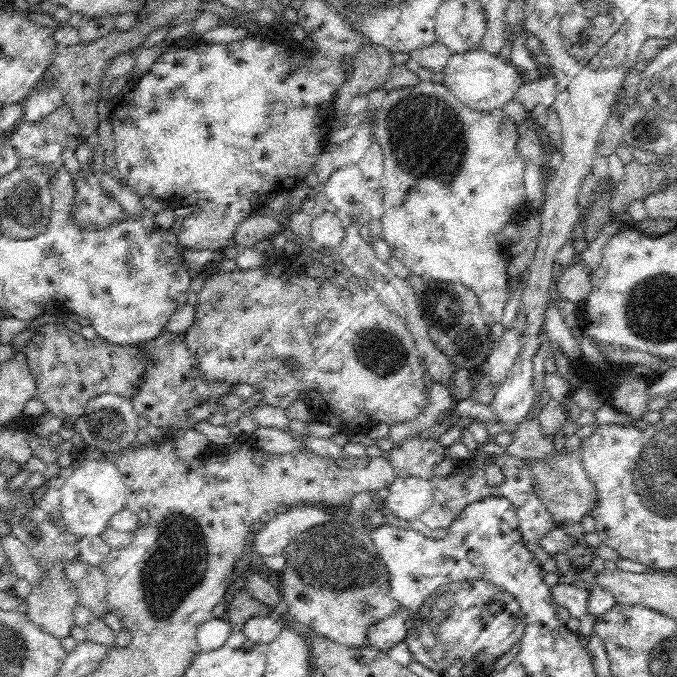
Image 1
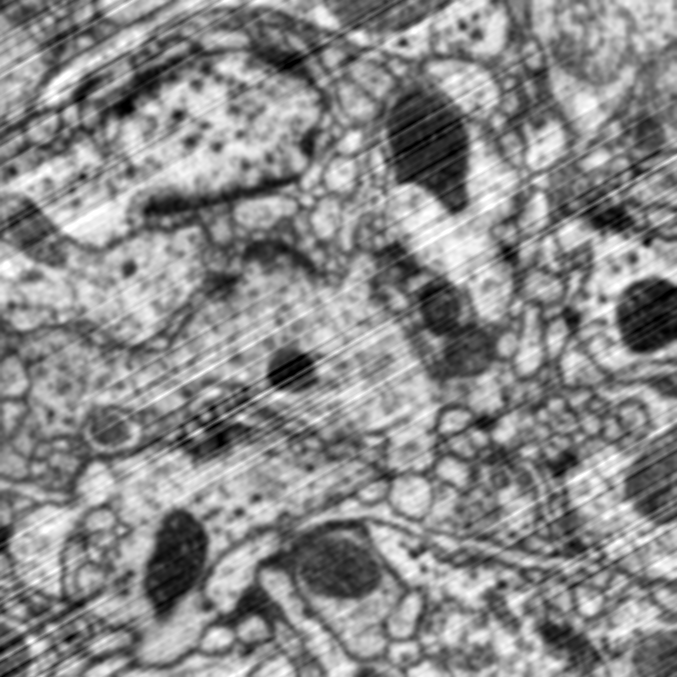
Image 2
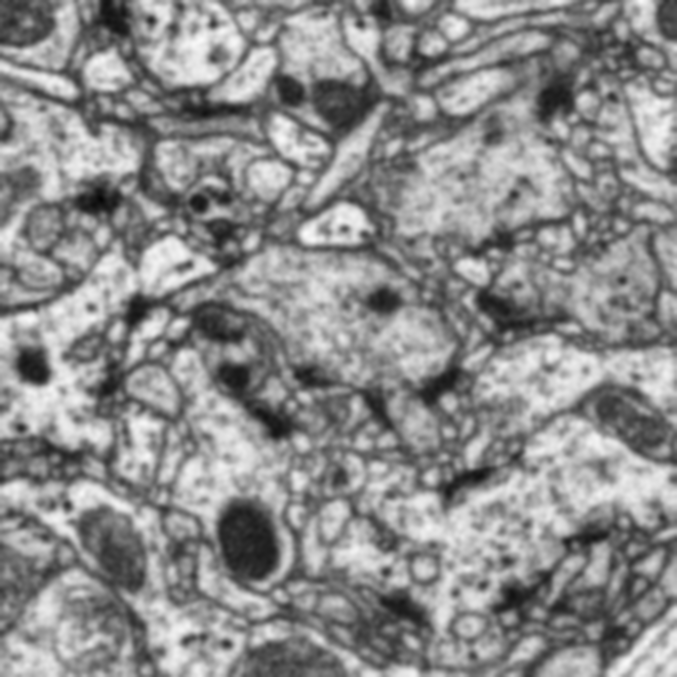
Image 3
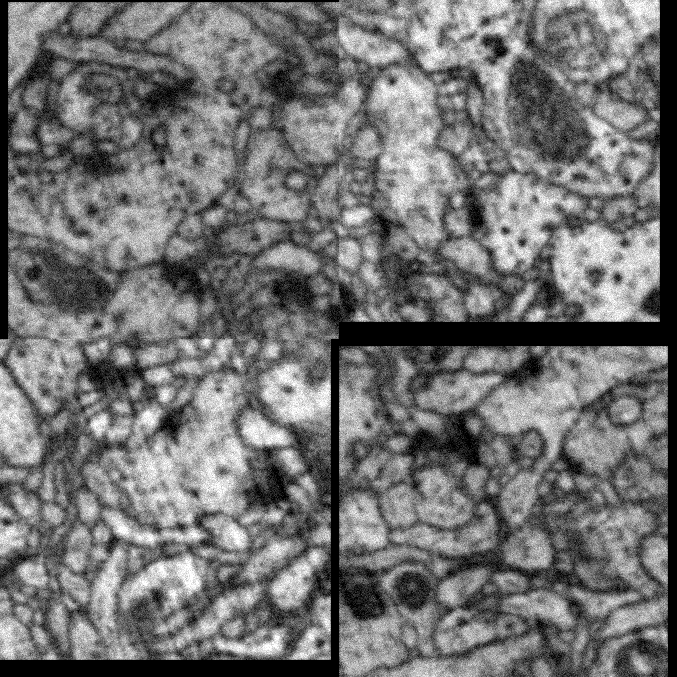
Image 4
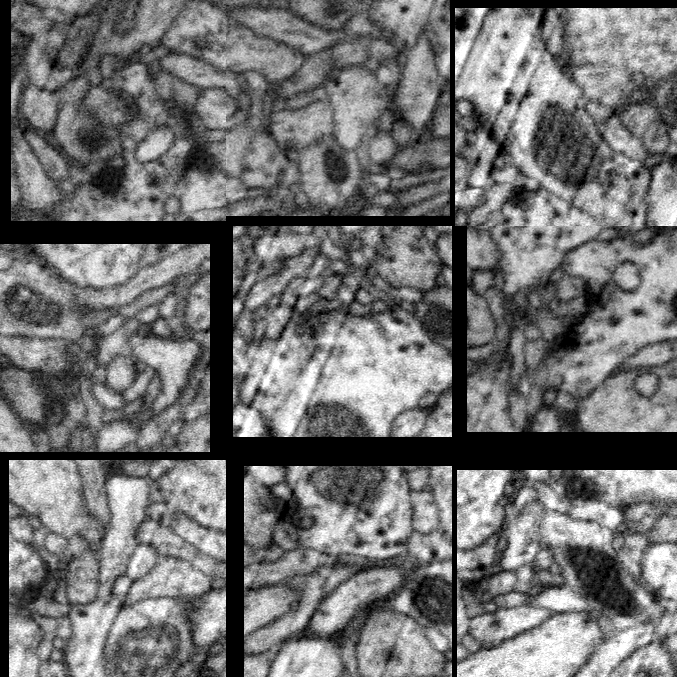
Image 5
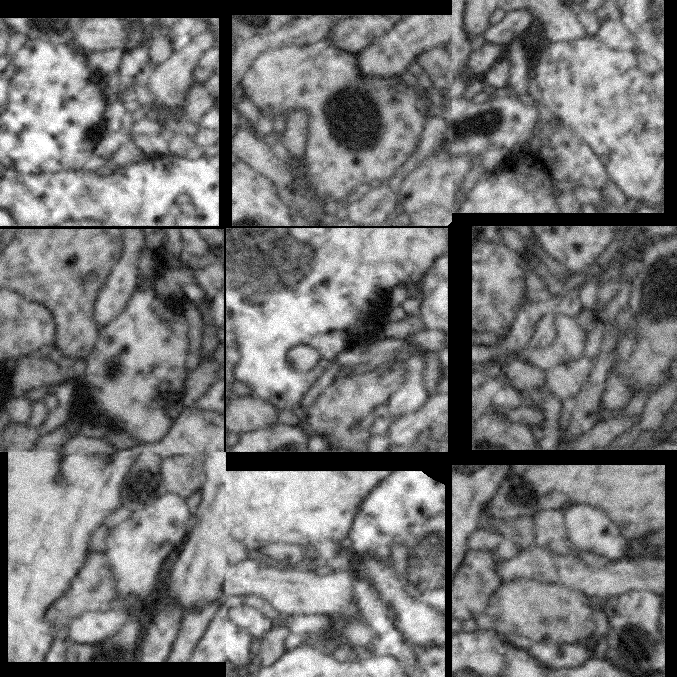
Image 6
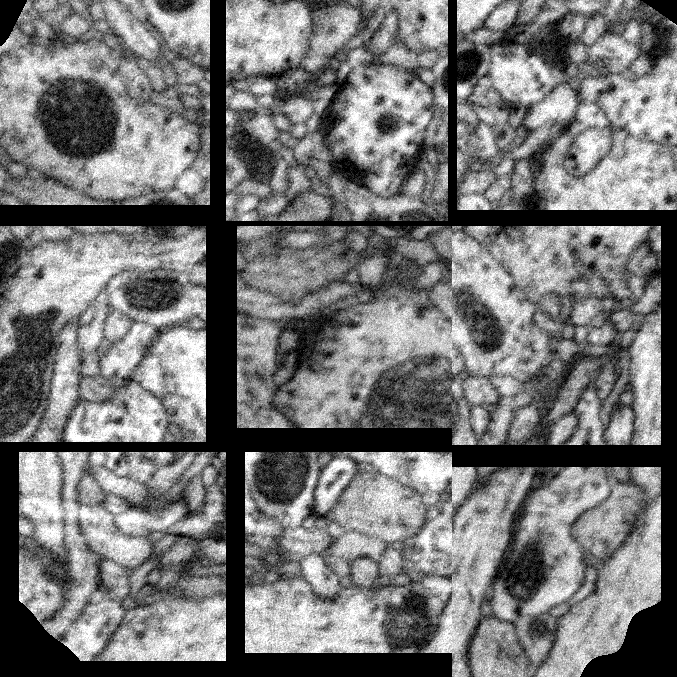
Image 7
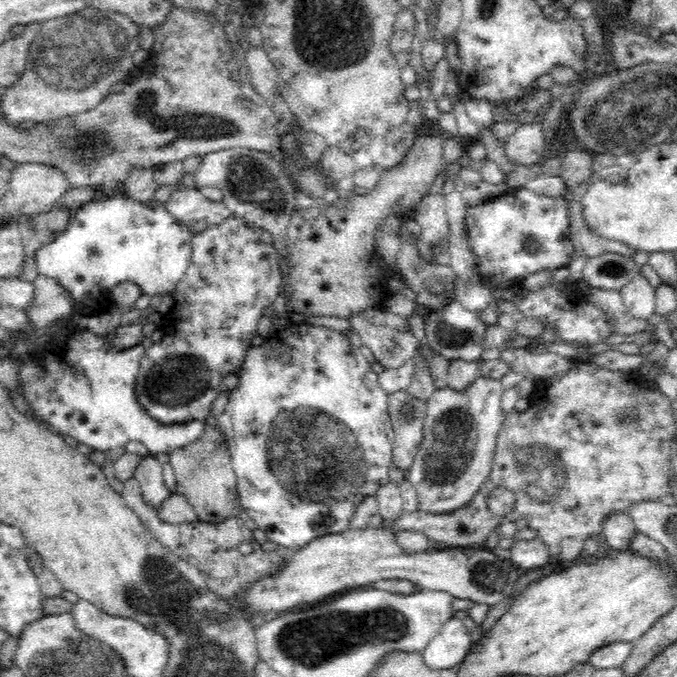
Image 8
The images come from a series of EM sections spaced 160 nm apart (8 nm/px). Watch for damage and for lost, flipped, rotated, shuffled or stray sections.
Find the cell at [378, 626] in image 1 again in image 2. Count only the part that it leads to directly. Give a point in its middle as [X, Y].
[401, 626]

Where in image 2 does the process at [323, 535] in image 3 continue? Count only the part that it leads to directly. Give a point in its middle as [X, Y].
[341, 176]

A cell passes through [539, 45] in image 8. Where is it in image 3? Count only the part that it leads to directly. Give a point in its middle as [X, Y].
[193, 645]

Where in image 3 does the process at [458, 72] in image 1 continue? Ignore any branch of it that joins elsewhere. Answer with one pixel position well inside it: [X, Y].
[258, 607]

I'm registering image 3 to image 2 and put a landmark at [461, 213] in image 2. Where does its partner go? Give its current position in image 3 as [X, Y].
[215, 463]

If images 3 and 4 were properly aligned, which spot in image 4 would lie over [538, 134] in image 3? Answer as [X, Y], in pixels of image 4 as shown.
[132, 527]

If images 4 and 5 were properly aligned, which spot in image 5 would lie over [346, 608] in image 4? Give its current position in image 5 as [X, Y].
[374, 615]

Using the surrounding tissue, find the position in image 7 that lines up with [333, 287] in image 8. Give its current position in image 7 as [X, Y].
[307, 285]

